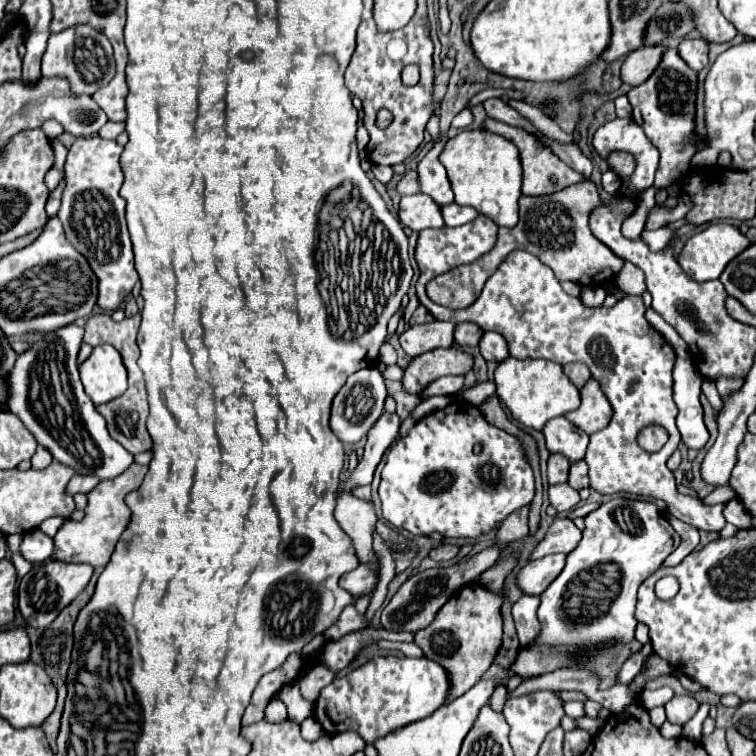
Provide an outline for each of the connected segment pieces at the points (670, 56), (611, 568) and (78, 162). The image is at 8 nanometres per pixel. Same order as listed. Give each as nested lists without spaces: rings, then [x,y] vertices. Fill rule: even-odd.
[[[668,48],[658,70],[644,84],[626,94],[632,104],[634,122],[644,128],[646,136],[660,152],[660,164],[654,178],[656,188],[666,188],[680,180],[690,170],[692,156],[708,146],[706,140],[696,140],[696,92],[698,74],[678,56],[674,48]]]
[[[614,498],[590,512],[584,518],[584,526],[586,528],[578,548],[568,554],[564,570],[540,596],[540,634],[526,648],[520,648],[518,658],[508,668],[508,676],[520,676],[522,680],[542,676],[560,668],[568,668],[570,664],[580,662],[584,656],[590,656],[594,650],[604,650],[608,644],[630,644],[638,624],[634,618],[638,586],[674,552],[674,538],[678,548],[678,536],[674,528],[652,502]],[[600,562],[602,566],[596,566]],[[592,566],[594,570],[590,570]],[[580,570],[586,578],[590,578],[590,600],[596,600],[596,616],[582,618],[582,622],[594,620],[590,626],[570,626],[570,622],[562,618],[562,594],[566,592],[566,582],[570,582],[574,574],[580,576]]]
[[[100,136],[76,138],[68,150],[66,158],[66,186],[62,196],[62,208],[58,218],[64,224],[66,236],[78,248],[78,252],[90,262],[94,274],[100,280],[98,306],[102,310],[118,310],[132,286],[138,282],[134,270],[134,252],[130,234],[124,220],[126,202],[120,198],[120,186],[124,182],[124,172],[120,166],[122,146],[116,140],[106,140]]]

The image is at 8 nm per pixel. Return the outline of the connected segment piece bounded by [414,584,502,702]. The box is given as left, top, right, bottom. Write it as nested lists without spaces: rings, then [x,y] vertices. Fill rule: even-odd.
[[[470,584],[470,588],[464,586],[440,608],[430,626],[414,634],[414,642],[424,650],[424,656],[438,662],[448,672],[450,690],[446,702],[452,702],[454,698],[470,690],[494,662],[494,656],[502,642],[500,606],[502,596],[478,584]]]

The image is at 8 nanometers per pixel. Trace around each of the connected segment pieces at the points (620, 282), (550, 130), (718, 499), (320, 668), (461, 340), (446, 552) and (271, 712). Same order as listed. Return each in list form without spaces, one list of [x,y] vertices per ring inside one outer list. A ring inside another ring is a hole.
[[[624,262],[622,270],[616,276],[616,286],[624,292],[624,294],[636,294],[642,296],[646,290],[646,282],[644,282],[644,274],[638,266]]]
[[[510,100],[510,104],[512,104],[520,114],[526,114],[544,134],[550,134],[550,138],[560,140],[560,142],[570,142],[570,140],[572,140],[570,134],[562,132],[560,126],[558,126],[554,120],[550,120],[548,116],[544,116],[538,108],[534,108],[534,106],[526,104],[526,102],[516,102],[516,100]]]
[[[720,486],[703,499],[706,505],[715,505],[719,503],[726,503],[734,498],[734,491],[730,486]]]
[[[316,664],[306,676],[300,678],[302,696],[304,696],[308,702],[316,702],[320,690],[322,690],[324,686],[328,686],[334,678],[336,678],[336,672],[332,672],[326,664]]]
[[[458,324],[454,340],[458,346],[478,346],[482,328],[478,324]]]
[[[442,544],[434,550],[430,550],[430,558],[436,562],[448,562],[448,560],[456,558],[458,552],[460,552],[460,548],[456,544]]]
[[[274,698],[274,700],[266,706],[266,720],[280,722],[280,720],[284,720],[284,718],[288,718],[284,702],[280,702],[280,700],[276,700],[276,698]]]

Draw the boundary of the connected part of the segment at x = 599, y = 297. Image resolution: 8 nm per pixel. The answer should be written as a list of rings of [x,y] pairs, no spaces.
[[[602,286],[582,290],[582,302],[586,306],[600,306],[604,302],[604,298],[606,298],[606,290]]]

